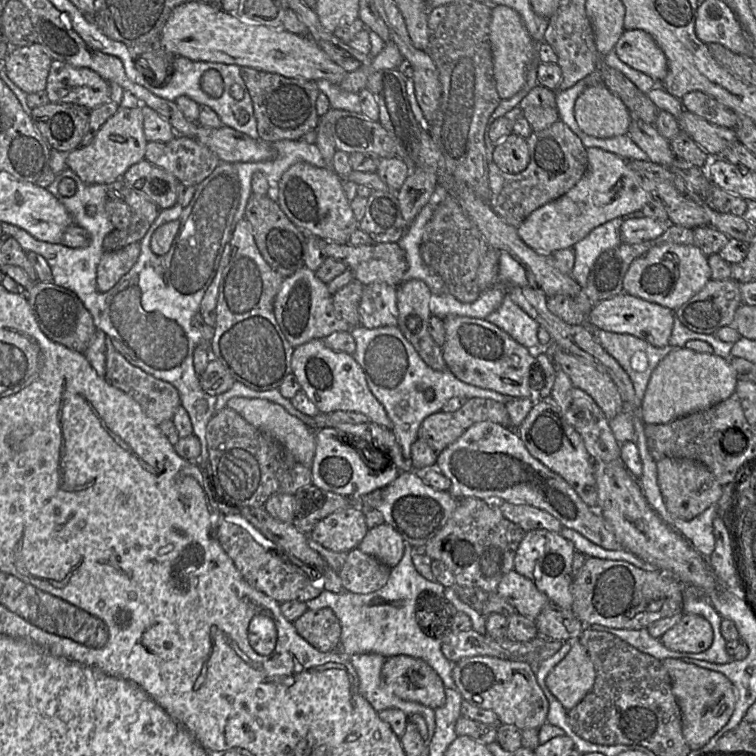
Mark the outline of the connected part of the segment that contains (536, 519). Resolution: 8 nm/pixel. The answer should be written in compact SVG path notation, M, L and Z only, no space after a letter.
M502 501L497 507L507 520L518 524L526 532L535 529L560 532L562 528L559 520L551 514L527 504Z

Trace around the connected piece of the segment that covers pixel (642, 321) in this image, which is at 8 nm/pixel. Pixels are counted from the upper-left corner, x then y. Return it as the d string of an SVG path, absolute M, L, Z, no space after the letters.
M623 292L597 303L590 310L586 325L591 329L630 334L647 341L655 347L665 347L669 345L674 319L675 311Z

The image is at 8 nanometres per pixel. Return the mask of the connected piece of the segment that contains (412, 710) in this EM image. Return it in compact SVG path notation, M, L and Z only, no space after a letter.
M375 653L355 654L350 657L359 679L359 691L378 712L388 708L400 709L407 716L420 715L427 724L429 739L434 733L435 709L397 697L383 682L381 671L386 657Z

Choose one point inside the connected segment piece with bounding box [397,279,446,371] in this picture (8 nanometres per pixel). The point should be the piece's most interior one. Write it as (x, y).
(413, 296)

